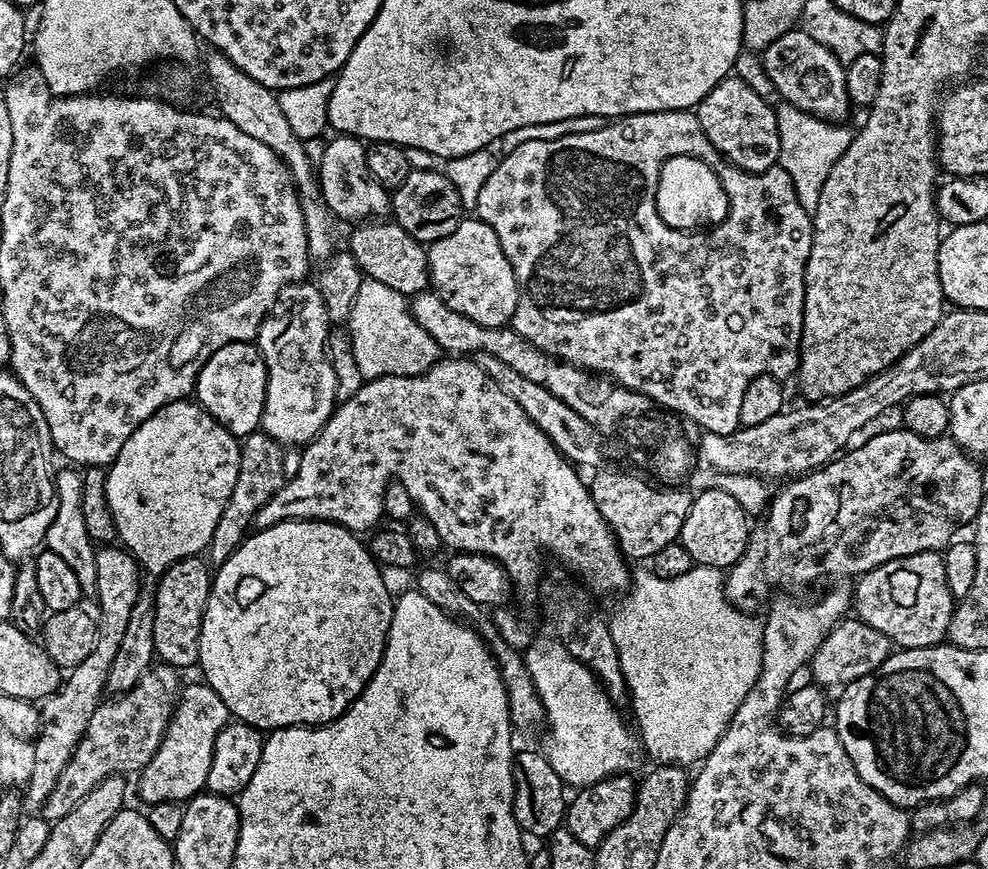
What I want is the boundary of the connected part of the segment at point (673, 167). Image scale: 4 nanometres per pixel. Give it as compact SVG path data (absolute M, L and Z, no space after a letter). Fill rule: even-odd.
M672 156L662 166L656 187L656 209L662 222L671 228L685 230L704 230L709 226L721 224L728 217L728 195L722 190L722 182L706 161L689 156Z

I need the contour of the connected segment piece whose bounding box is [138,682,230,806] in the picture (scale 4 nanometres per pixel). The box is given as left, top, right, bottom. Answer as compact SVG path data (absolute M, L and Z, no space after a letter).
M197 682L189 686L181 687L176 701L176 709L172 711L172 720L168 724L166 734L154 750L154 758L145 768L140 769L138 779L140 779L140 796L145 800L145 805L151 806L158 802L187 802L193 796L203 793L208 783L210 774L210 760L214 754L214 742L218 734L230 723L230 713L226 702L214 694L214 690L209 684Z

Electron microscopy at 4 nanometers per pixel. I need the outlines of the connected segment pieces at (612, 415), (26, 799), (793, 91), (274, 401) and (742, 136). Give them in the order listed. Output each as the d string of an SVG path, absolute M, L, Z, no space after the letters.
M431 290L419 292L418 295L411 297L410 307L418 326L422 326L422 330L426 330L426 334L430 334L445 353L455 354L460 358L468 358L482 352L494 354L494 358L502 358L506 366L518 370L518 374L530 378L530 382L538 382L546 386L562 402L566 402L566 406L582 414L582 418L589 420L595 428L607 430L612 420L618 419L619 416L621 419L638 405L627 388L617 386L611 379L593 374L575 364L550 358L547 352L535 348L530 341L523 340L519 334L512 331L511 327L487 328L476 324L464 314L450 310L450 306L441 302L439 296Z
M123 546L97 547L96 565L98 566L98 582L95 599L100 600L98 642L90 658L86 658L86 662L71 669L60 688L52 696L47 696L39 705L40 730L34 737L36 761L33 772L26 781L28 789L22 792L23 807L32 814L39 813L50 790L54 790L54 782L58 782L58 774L62 774L66 762L70 762L72 751L84 737L90 718L94 718L94 710L100 707L102 703L100 695L105 695L108 687L110 668L114 666L118 646L122 646L122 636L126 634L130 613L142 595L142 589L140 589L142 569L127 548Z
M793 30L782 34L762 54L764 72L769 76L770 84L777 88L781 101L792 104L804 112L820 117L821 120L840 122L850 109L846 88L845 65L841 64L822 42L807 36L802 30Z
M308 283L291 284L280 291L276 307L260 324L258 337L268 371L260 428L285 446L307 446L338 407L334 370L328 361L330 321L317 285Z
M726 78L698 106L698 115L706 138L728 161L747 172L765 172L779 161L779 130L776 121L776 108L767 105L765 97L755 92L744 80Z

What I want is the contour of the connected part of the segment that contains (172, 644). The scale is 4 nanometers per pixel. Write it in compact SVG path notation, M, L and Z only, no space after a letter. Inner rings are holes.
M187 556L174 562L155 581L154 591L154 650L167 667L183 670L200 658L200 631L208 595L212 589L213 573L200 556Z

